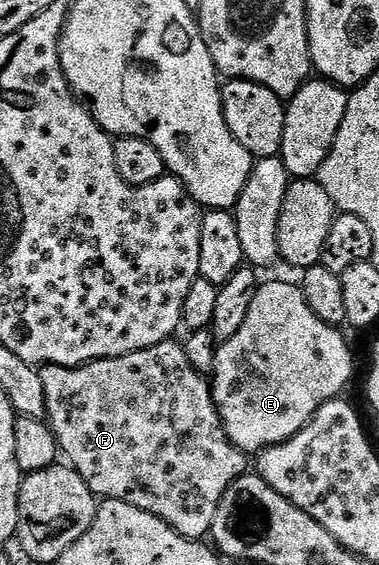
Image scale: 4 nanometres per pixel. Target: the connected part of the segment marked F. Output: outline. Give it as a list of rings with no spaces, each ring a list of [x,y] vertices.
[[[169,339],[149,349],[127,353],[121,357],[91,361],[73,369],[61,365],[46,365],[40,369],[40,378],[46,398],[46,420],[52,426],[56,444],[59,445],[61,454],[65,458],[69,457],[67,460],[74,466],[76,473],[82,475],[82,479],[97,498],[125,501],[142,511],[150,511],[150,515],[158,515],[158,519],[174,527],[178,535],[188,537],[192,541],[200,541],[211,534],[212,524],[218,515],[218,507],[222,503],[222,495],[226,495],[226,491],[238,478],[245,476],[247,469],[244,468],[247,465],[249,468],[250,461],[246,454],[229,439],[226,427],[220,418],[220,411],[216,406],[216,399],[212,394],[209,378],[205,374],[194,371],[194,367],[190,367],[190,359],[186,359],[186,351],[179,340]]]

